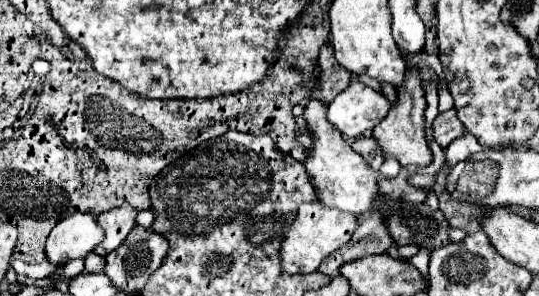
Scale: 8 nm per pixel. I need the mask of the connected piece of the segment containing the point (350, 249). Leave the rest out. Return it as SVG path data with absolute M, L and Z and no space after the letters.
M371 213L371 217L367 217L355 231L355 235L351 237L351 241L347 245L343 245L339 251L335 251L335 255L327 257L319 271L327 273L331 277L339 275L339 267L343 263L367 257L367 255L377 255L377 253L385 253L391 247L393 239L389 235L389 231L383 225L383 215L381 213Z

